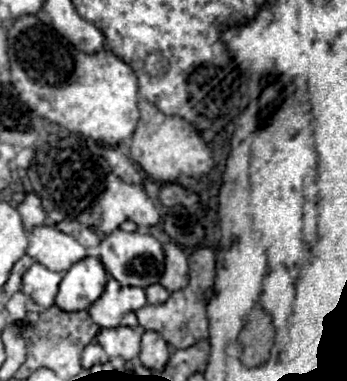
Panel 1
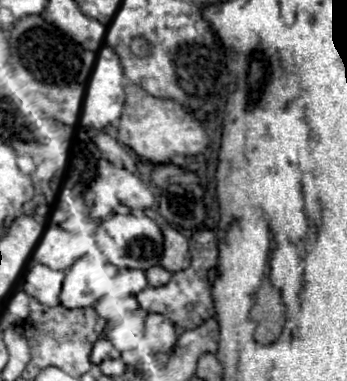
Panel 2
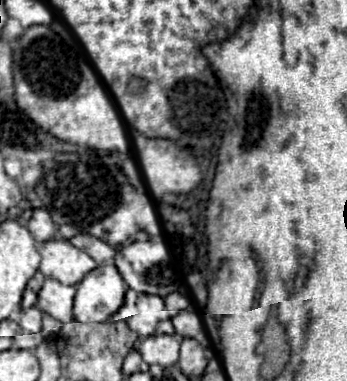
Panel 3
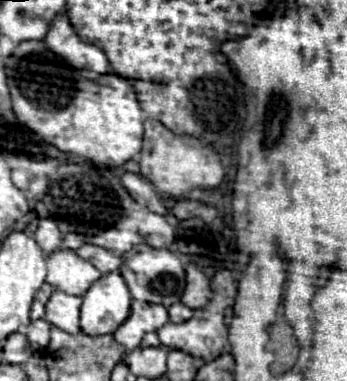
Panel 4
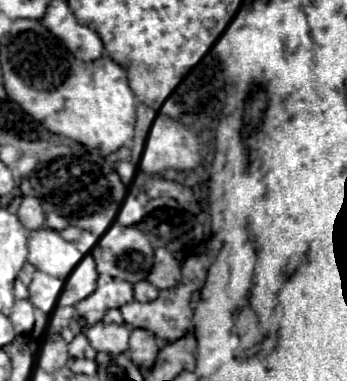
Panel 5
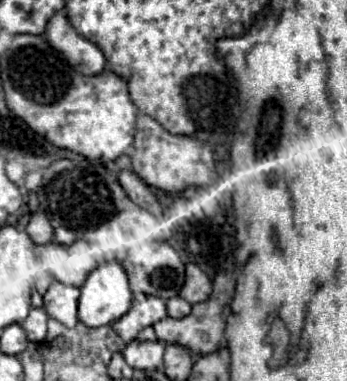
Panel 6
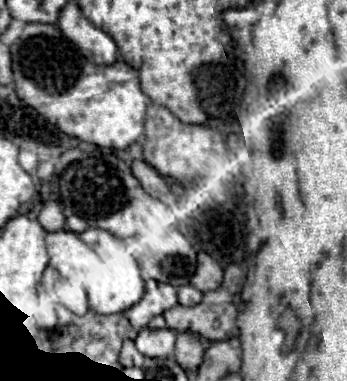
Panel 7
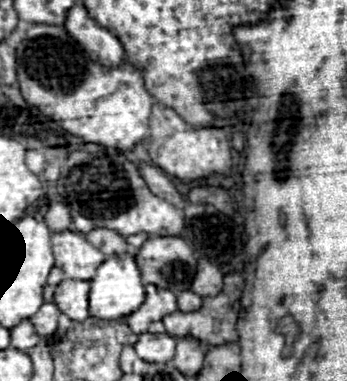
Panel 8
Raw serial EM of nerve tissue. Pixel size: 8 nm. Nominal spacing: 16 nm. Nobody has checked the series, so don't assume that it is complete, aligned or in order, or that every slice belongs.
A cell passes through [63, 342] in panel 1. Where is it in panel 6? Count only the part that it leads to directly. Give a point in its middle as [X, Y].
[80, 357]

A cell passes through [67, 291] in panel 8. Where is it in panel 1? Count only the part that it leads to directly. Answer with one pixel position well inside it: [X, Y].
[43, 285]

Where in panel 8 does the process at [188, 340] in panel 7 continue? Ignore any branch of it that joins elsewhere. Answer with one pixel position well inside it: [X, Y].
[190, 359]

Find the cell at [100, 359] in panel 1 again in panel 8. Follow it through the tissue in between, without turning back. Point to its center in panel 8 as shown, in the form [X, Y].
[130, 363]

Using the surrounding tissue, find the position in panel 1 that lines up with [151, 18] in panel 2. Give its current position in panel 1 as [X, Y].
[169, 36]

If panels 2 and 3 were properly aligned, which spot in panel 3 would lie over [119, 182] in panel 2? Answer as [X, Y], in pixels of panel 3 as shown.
[140, 207]

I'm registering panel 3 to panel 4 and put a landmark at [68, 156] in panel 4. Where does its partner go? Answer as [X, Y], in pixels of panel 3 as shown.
[66, 145]

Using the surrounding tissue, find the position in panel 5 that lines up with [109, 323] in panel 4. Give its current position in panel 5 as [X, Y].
[72, 296]

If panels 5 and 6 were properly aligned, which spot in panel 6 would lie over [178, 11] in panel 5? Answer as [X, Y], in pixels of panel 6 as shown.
[177, 21]

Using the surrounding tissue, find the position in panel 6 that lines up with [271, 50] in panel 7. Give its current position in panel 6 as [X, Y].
[265, 78]

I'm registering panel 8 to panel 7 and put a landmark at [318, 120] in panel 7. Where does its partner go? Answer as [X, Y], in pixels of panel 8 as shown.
[322, 142]

